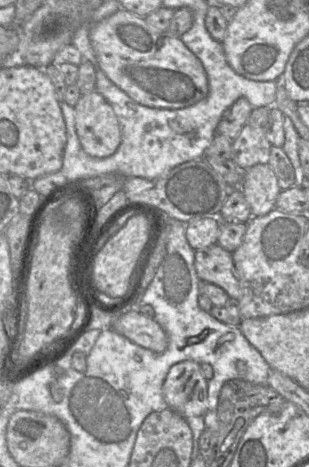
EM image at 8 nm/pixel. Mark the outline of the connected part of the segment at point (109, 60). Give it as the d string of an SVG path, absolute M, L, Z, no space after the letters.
M123 8L90 29L90 41L106 76L139 104L178 109L191 106L209 92L200 59L179 37L150 26L145 17Z

